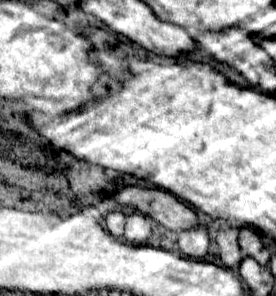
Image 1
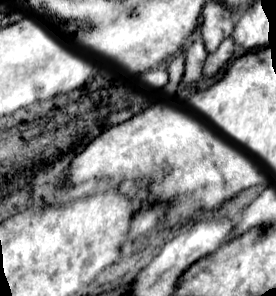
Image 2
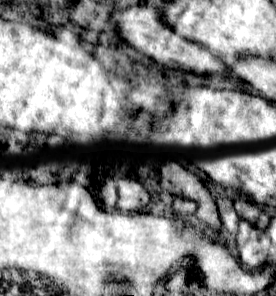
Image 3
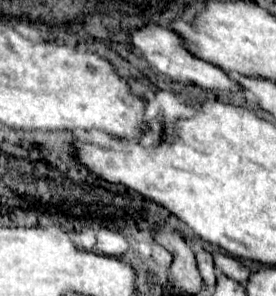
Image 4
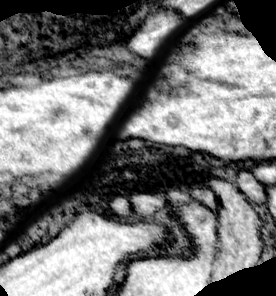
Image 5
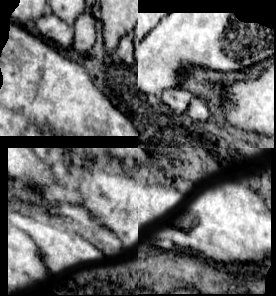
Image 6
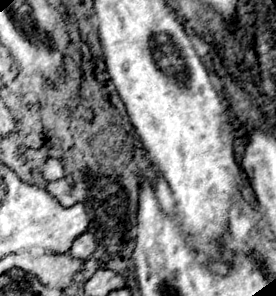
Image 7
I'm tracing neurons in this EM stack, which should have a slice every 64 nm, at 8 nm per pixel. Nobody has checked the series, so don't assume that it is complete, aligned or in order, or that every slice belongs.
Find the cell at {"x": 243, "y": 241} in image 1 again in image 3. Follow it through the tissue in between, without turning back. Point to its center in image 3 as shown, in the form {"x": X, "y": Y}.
{"x": 251, "y": 213}

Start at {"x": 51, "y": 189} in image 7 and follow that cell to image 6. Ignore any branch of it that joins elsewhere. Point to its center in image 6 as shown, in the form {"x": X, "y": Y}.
{"x": 177, "y": 99}

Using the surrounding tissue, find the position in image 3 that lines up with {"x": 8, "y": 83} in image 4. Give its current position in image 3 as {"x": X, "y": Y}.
{"x": 20, "y": 85}

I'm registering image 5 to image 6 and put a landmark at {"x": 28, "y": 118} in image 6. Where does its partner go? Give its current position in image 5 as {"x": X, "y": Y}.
{"x": 250, "y": 89}

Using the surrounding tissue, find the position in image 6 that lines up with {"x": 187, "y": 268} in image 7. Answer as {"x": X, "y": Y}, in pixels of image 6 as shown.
{"x": 33, "y": 101}

